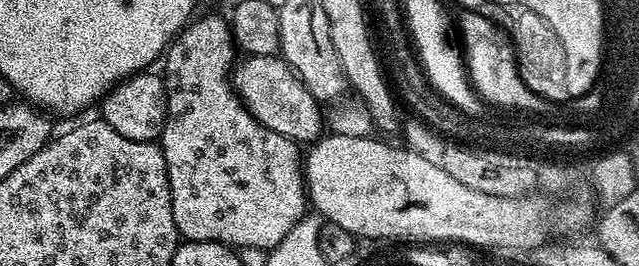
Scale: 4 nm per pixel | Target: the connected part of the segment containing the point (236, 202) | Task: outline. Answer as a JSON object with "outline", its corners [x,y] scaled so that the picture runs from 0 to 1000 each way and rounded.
{"outline":[[[313,60],[299,71],[297,86],[274,135],[269,162],[266,162],[266,177],[257,199],[257,229],[260,226],[260,271],[257,267],[260,305],[260,470],[254,492],[250,553],[257,579],[257,609],[266,673],[269,820],[279,853],[279,883],[286,906],[338,910],[368,940],[377,940],[388,925],[424,940],[435,914],[443,910],[446,883],[482,797],[476,586],[471,568],[466,575],[468,545],[462,530],[452,526],[444,504],[432,504],[432,489],[419,489],[419,474],[401,459],[401,444],[394,444],[394,429],[385,410],[382,383],[372,365],[372,350],[368,346],[363,274],[369,237],[369,207],[366,211],[369,169],[366,132],[360,124],[358,86],[349,64],[346,75],[341,60]]]}

